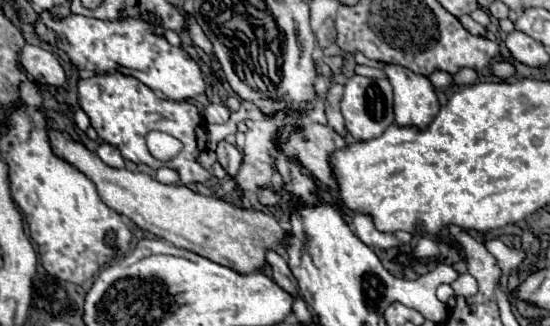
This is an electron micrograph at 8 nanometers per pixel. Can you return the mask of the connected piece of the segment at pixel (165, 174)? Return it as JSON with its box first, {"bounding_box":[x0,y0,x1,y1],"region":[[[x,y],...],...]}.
{"bounding_box":[157,166,179,184],"region":[[[163,166],[163,168],[157,170],[157,180],[159,180],[161,184],[177,184],[177,182],[179,182],[179,172]]]}

